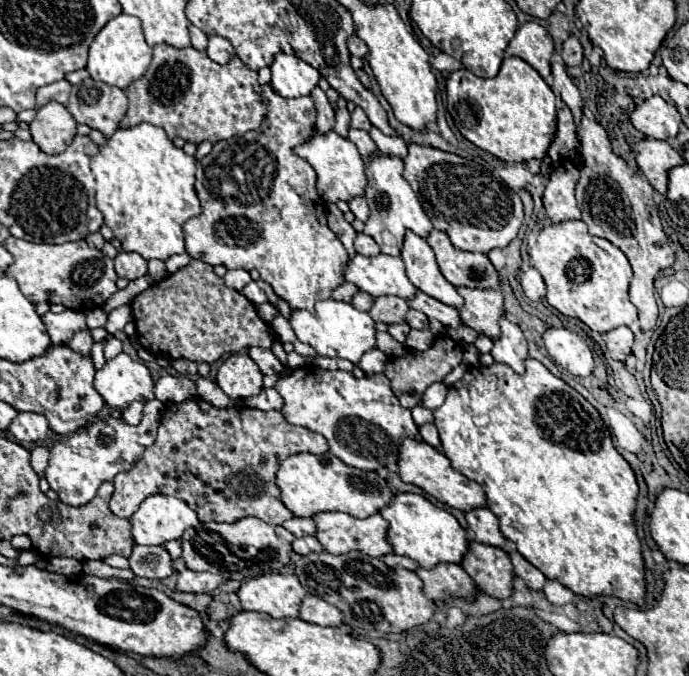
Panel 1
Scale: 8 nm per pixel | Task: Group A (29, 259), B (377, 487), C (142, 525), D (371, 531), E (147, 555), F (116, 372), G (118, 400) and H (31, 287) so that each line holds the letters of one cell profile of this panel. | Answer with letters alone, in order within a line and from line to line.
A H
B
C
D
E
F G

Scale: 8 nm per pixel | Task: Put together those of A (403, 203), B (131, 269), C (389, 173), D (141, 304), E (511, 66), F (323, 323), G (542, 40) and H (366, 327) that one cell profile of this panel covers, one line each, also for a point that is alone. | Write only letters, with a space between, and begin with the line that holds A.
A C
B
D
E
F H
G

